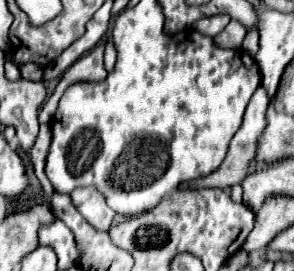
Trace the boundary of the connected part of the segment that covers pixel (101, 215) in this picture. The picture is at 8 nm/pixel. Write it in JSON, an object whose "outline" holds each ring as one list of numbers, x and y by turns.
{"outline":[[80,187,70,193,74,207,80,211,80,215,96,229,96,231,108,231,110,223,114,219,114,211,108,209,104,197,96,193,92,187]]}

